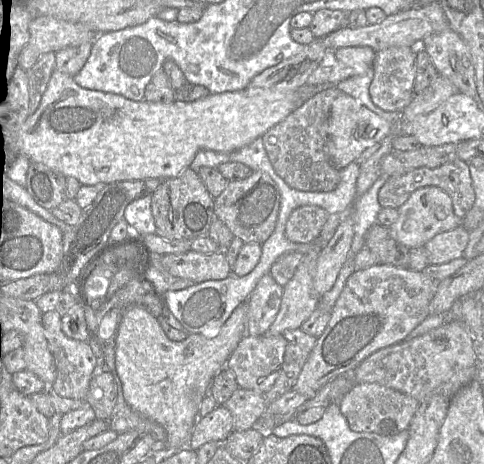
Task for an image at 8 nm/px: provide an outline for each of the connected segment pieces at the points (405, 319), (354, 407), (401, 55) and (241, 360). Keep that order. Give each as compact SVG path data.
M375 264L355 271L347 280L331 318L323 332L317 338L315 347L293 386L293 391L313 398L318 390L339 375L354 369L370 355L380 349L404 341L409 333L430 316L429 305L436 292L437 282L408 267L395 267L389 264Z
M362 383L355 384L337 403L352 431L392 436L403 430L408 430L420 402L381 384Z
M389 47L375 53L369 94L384 111L401 113L412 101L416 48Z
M245 335L225 368L235 375L239 388L265 393L274 384L288 345L283 335Z

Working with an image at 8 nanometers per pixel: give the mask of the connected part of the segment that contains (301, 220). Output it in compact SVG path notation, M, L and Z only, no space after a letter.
M319 206L296 208L287 220L285 236L294 243L313 243L318 239L328 217L327 211Z

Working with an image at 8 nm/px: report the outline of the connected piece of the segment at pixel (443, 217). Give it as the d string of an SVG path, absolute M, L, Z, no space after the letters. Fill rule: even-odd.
M435 186L416 189L397 210L398 219L388 229L391 237L408 249L423 247L436 234L452 230L462 223L453 211L450 196Z

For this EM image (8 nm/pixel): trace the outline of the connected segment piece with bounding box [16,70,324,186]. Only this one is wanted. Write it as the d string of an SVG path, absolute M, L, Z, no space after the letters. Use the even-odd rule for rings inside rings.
M54 70L38 109L19 129L16 158L43 164L65 178L77 179L81 186L147 178L167 180L176 178L187 169L199 151L229 153L249 145L323 90L322 84L305 84L289 91L248 86L242 91L210 94L191 103L134 102L120 95L81 88L74 77Z

